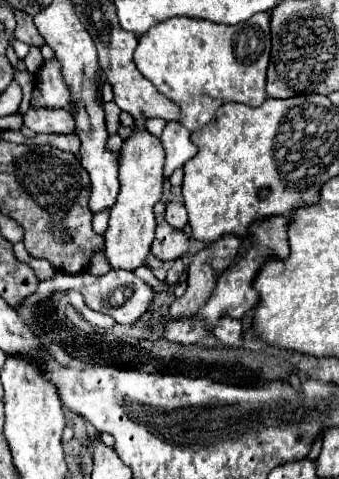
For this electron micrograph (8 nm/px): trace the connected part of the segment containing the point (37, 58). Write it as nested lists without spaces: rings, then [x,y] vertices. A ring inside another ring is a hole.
[[[31,46],[29,53],[24,59],[27,70],[35,74],[43,64],[43,58],[38,47]]]

